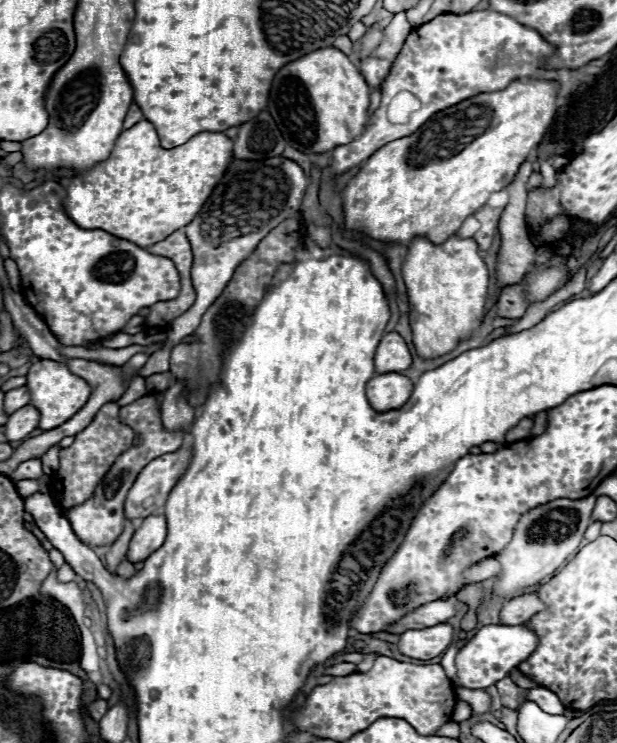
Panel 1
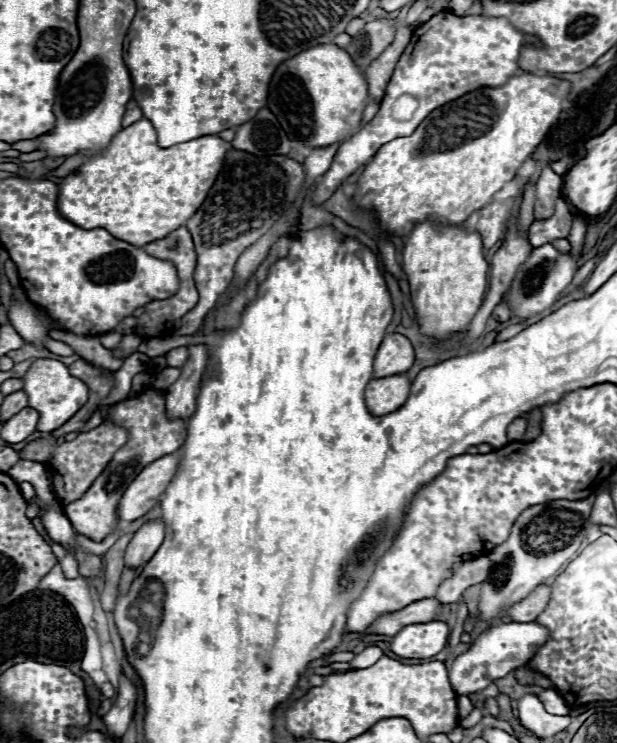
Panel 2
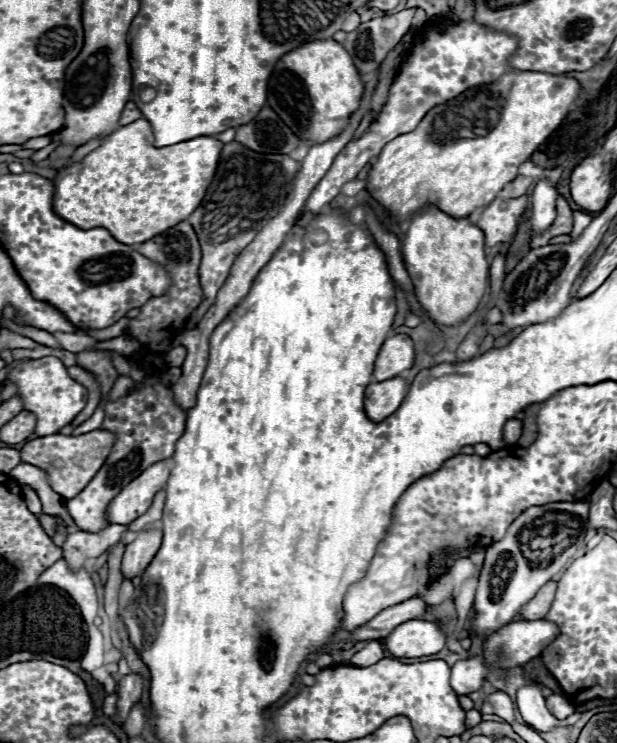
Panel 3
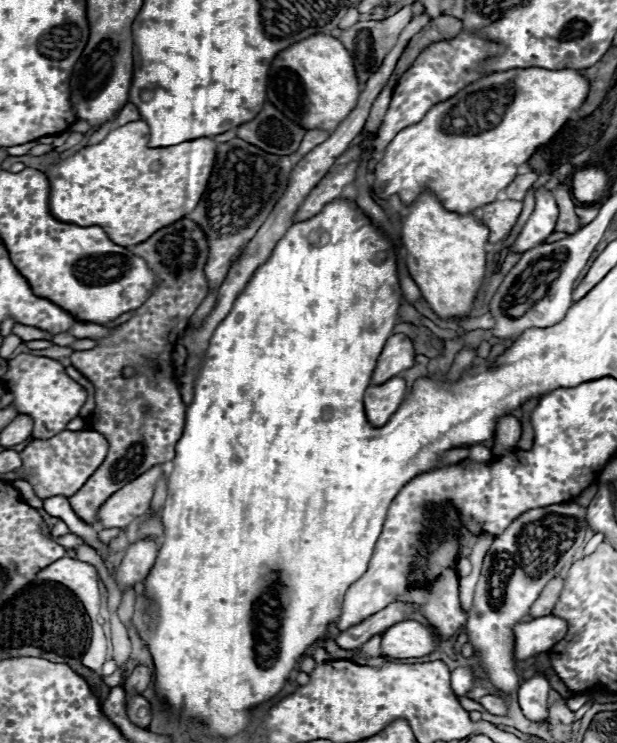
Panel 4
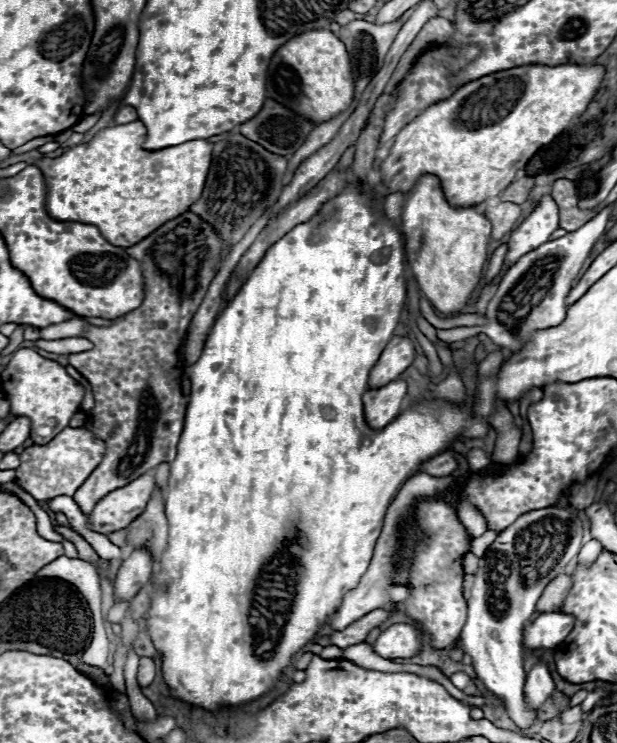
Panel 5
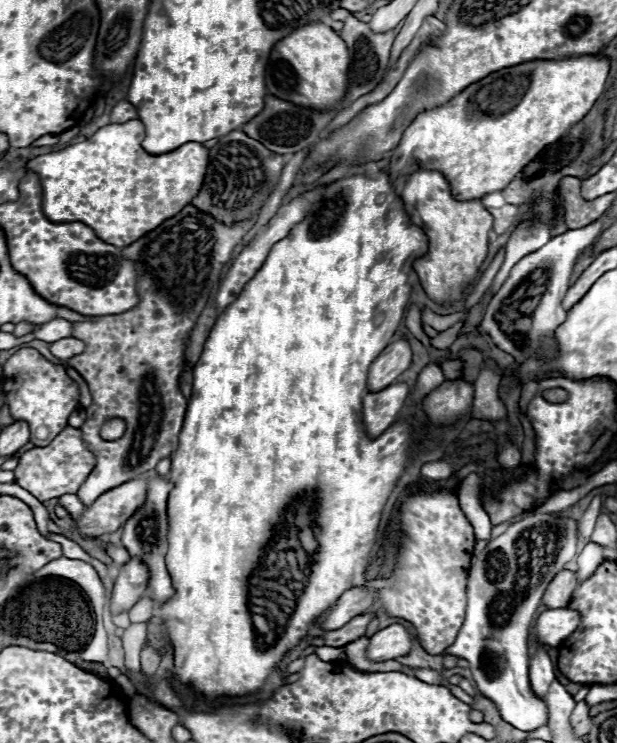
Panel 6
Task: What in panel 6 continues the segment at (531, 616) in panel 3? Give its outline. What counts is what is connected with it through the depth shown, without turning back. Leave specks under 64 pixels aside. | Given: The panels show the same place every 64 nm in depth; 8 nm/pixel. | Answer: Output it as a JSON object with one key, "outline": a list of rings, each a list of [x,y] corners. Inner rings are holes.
{"outline":[[[562,570],[554,576],[554,580],[548,584],[544,596],[542,596],[542,604],[550,610],[556,608],[564,608],[570,600],[572,590],[576,588],[576,572],[570,570]]]}

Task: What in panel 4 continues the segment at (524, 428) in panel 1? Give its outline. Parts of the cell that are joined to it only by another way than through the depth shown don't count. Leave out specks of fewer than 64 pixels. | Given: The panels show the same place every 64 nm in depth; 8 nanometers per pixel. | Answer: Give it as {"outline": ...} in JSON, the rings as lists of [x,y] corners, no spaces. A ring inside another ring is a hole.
{"outline":[[[514,416],[500,418],[498,426],[496,426],[496,444],[494,444],[492,452],[496,456],[512,452],[520,440],[520,432],[522,432],[522,426]]]}

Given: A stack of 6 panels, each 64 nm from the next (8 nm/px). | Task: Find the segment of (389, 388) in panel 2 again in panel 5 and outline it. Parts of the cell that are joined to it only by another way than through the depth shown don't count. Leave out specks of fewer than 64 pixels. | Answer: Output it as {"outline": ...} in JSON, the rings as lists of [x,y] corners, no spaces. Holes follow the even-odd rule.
{"outline":[[[394,380],[378,390],[368,390],[364,394],[364,414],[368,426],[380,430],[386,424],[390,424],[400,412],[400,402],[404,394],[406,394],[404,380]]]}

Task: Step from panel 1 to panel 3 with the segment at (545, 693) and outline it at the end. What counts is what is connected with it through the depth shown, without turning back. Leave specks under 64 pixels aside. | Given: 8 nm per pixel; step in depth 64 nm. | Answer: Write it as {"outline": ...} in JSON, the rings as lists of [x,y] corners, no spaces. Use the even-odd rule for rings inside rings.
{"outline":[[[552,694],[546,698],[546,706],[548,710],[556,716],[556,718],[566,718],[570,714],[574,714],[574,708],[572,704],[562,696],[562,694]]]}

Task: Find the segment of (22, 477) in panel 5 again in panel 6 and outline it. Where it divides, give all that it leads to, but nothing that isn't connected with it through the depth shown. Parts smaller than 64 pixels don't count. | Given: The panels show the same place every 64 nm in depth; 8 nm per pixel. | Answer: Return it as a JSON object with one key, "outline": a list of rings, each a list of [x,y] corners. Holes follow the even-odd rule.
{"outline":[[[66,426],[48,446],[26,450],[20,456],[20,464],[16,466],[16,484],[26,488],[40,502],[58,498],[62,494],[76,494],[82,482],[96,466],[96,456],[90,452],[82,440],[82,432],[78,428]]]}

